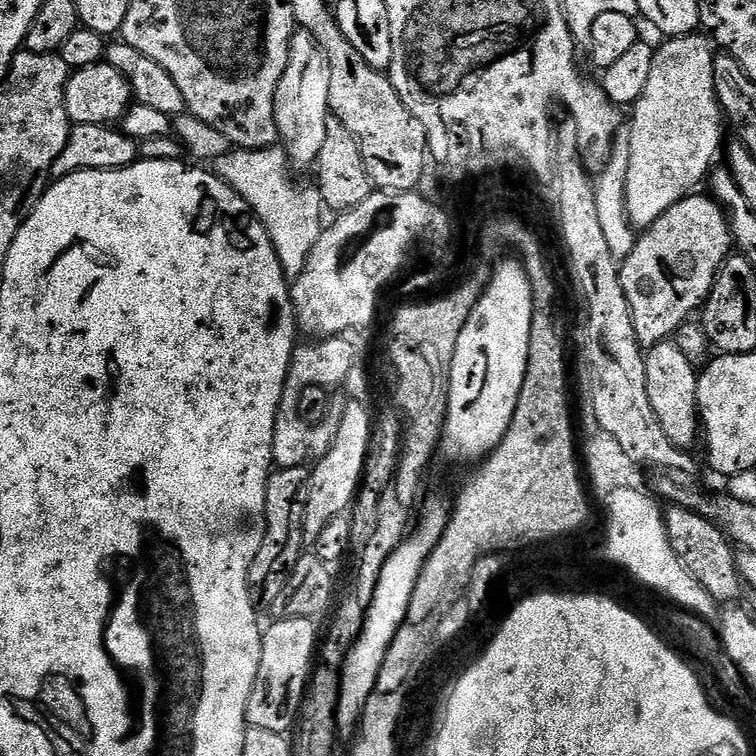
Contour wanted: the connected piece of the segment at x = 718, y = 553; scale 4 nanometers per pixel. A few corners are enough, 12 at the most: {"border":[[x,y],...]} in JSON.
{"border":[[685,508],[664,525],[674,554],[717,602],[741,595],[734,544]]}

